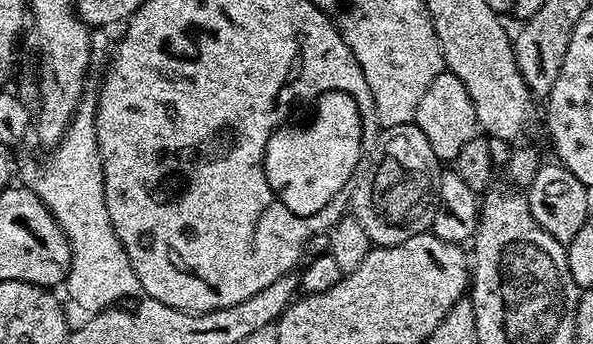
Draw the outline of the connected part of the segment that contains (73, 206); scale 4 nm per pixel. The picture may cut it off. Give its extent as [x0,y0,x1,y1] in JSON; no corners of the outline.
[22,88,143,315]

